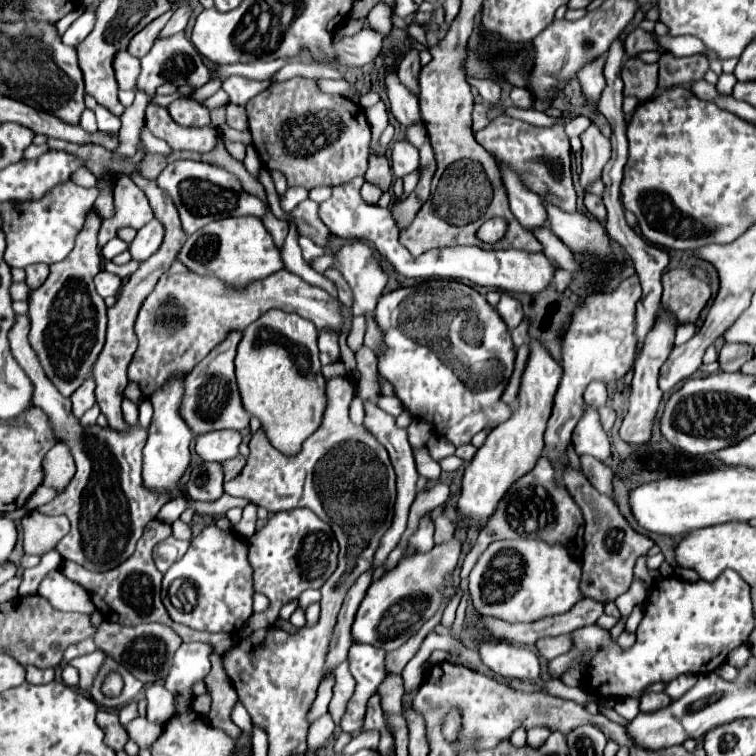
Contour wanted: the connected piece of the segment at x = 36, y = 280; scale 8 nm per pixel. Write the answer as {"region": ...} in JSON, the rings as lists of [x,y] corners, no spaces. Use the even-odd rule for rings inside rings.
{"region":[[[33,264],[33,266],[27,266],[25,272],[27,272],[27,280],[25,280],[27,286],[31,290],[35,290],[45,282],[45,278],[49,274],[49,266],[47,264]]]}

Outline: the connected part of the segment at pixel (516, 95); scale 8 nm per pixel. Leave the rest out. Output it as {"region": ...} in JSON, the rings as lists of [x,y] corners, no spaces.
{"region":[[[513,88],[511,90],[511,100],[513,100],[513,106],[517,108],[533,108],[533,96],[529,90],[523,90],[523,88]]]}

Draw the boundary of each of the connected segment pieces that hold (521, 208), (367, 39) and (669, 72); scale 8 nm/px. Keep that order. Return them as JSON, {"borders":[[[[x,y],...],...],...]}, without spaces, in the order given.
{"borders":[[[[501,168],[501,174],[511,202],[511,212],[519,220],[519,224],[527,230],[543,228],[547,224],[547,210],[543,206],[543,200],[531,194],[531,190],[523,190],[523,186],[519,186],[519,178],[515,178],[511,170]]],[[[363,28],[351,38],[341,38],[333,42],[335,64],[337,66],[363,66],[373,62],[381,52],[383,36],[371,28]]],[[[661,54],[659,58],[659,88],[683,86],[691,80],[701,80],[709,70],[707,58],[695,54],[687,58],[677,58],[673,54]]]]}

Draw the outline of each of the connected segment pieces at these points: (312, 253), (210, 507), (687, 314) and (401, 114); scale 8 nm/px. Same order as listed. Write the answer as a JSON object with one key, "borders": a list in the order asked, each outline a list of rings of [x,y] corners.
{"borders":[[[[299,236],[299,248],[301,248],[303,258],[305,258],[307,262],[311,262],[311,260],[313,260],[313,258],[317,258],[317,256],[329,254],[329,250],[323,250],[323,248],[315,246],[315,244],[313,244],[309,238],[305,238],[305,236]]],[[[224,493],[221,498],[214,502],[193,502],[191,508],[195,508],[199,515],[214,515],[222,516],[225,512],[231,508],[231,506],[245,506],[249,504],[249,500],[243,500],[243,498],[231,498],[228,494]]],[[[686,268],[667,270],[661,281],[661,304],[677,316],[677,324],[695,322],[711,298],[711,288]]],[[[389,72],[385,76],[385,92],[389,98],[389,110],[395,116],[395,120],[403,126],[411,126],[415,118],[419,118],[419,102],[415,94],[411,94],[397,78],[395,72]]]]}

